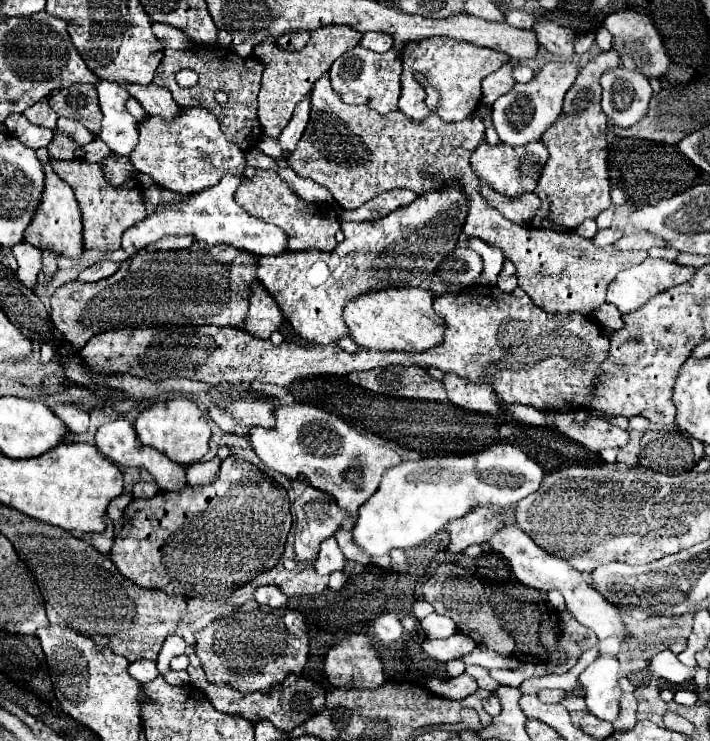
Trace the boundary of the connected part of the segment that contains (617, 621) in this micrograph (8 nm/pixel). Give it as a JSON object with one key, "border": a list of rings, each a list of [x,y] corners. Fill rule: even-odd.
{"border":[[[510,525],[510,527],[504,527],[500,529],[492,539],[490,539],[490,549],[492,551],[498,551],[502,557],[506,557],[510,561],[510,567],[512,567],[512,573],[514,577],[524,583],[524,585],[530,585],[530,587],[536,587],[536,589],[542,589],[542,591],[560,591],[564,597],[566,597],[566,609],[576,617],[576,621],[580,621],[584,627],[592,629],[600,641],[608,639],[608,637],[618,637],[620,639],[620,647],[624,653],[630,653],[630,645],[628,645],[628,639],[630,639],[630,633],[628,633],[628,627],[626,623],[622,621],[622,613],[612,605],[608,603],[594,587],[592,587],[592,581],[590,577],[586,579],[584,573],[576,571],[568,561],[564,561],[562,557],[558,555],[552,555],[544,549],[540,549],[522,529],[518,529],[516,525]]]}

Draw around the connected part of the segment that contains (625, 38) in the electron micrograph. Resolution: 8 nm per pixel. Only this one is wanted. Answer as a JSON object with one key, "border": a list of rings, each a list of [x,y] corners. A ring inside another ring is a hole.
{"border":[[[616,11],[606,17],[603,26],[612,35],[612,45],[620,53],[624,69],[640,69],[640,73],[644,73],[648,79],[660,79],[668,71],[670,59],[648,15],[636,11]]]}

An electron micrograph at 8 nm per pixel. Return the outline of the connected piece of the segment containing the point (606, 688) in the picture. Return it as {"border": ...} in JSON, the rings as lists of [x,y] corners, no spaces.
{"border":[[[600,657],[580,675],[580,685],[584,689],[588,711],[598,719],[614,723],[620,713],[620,697],[622,697],[622,689],[618,685],[616,661]]]}

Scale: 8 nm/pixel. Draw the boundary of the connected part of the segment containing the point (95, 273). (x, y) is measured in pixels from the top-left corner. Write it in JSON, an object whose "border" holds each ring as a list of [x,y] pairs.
{"border":[[[100,261],[100,263],[94,263],[94,265],[90,265],[88,269],[84,269],[84,271],[78,275],[78,281],[80,281],[80,283],[100,281],[100,279],[110,277],[112,273],[116,273],[118,267],[120,267],[120,263],[114,263],[114,261]]]}

